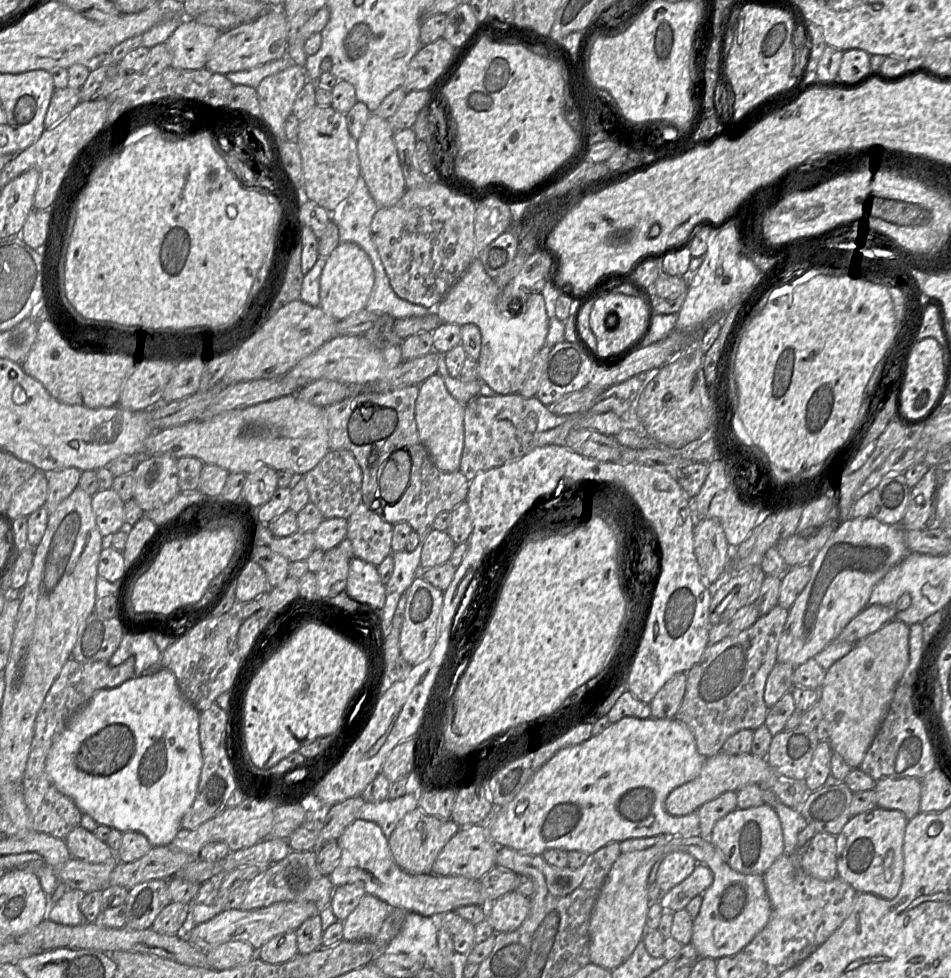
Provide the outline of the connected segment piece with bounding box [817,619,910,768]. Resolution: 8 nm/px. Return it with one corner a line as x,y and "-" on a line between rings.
894,619
858,641
846,656
836,661
825,672
823,683
818,690
817,703
823,711
823,719
830,725
828,743
833,753
839,754
851,768
860,767
888,713
896,686
909,665
909,634
910,625

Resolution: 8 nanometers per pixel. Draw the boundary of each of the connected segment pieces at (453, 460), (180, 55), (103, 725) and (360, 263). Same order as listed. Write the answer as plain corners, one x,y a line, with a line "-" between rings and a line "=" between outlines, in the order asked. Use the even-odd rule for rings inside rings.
438,373
419,385
415,408
418,434
434,465
442,472
459,471
464,447
464,415
465,405
453,398
=
184,19
166,41
172,55
171,67
184,70
198,70
205,68
208,55
221,31
193,19
=
161,668
153,674
142,674
114,688
102,689
90,701
76,711
67,721
65,728
54,740
46,758
46,773
54,787
70,798
79,810
90,815
99,825
124,832
139,832
147,837
152,847
168,846
181,829
181,821
192,806
198,789
203,756
199,739
200,712
181,693
175,675
=
340,242
327,256
320,276
320,308
330,317
342,321
365,309
374,286
374,270
368,254
354,242

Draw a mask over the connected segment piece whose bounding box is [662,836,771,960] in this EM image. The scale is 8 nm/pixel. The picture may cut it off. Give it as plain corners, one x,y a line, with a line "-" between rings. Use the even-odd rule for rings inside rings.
701,836
669,837
669,840
667,844
662,845
663,856
675,851
686,852
697,863
701,863
709,868
713,874
713,882
703,893
699,914
693,920
691,944
695,947
700,957
708,957
714,960
738,953
752,941
770,919
771,904
767,895
763,875
742,874
733,870
708,838

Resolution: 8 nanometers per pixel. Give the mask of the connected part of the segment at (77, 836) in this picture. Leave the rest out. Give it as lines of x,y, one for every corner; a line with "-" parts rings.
80,826
73,829
64,841
72,857
88,863
103,863
116,856
106,842

